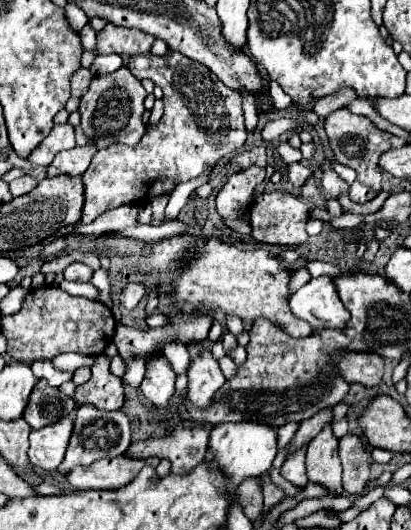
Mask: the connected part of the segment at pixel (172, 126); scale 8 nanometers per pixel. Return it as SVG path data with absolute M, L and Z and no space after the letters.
M173 51L173 55L135 55L131 57L129 65L137 79L151 79L163 89L165 111L157 125L147 125L145 135L133 147L127 145L113 145L105 151L97 151L89 169L83 173L85 183L85 205L81 223L91 223L97 215L111 207L127 205L127 203L141 203L149 199L157 199L159 195L169 195L179 183L191 181L199 177L203 171L215 167L223 157L231 155L233 151L241 149L247 141L247 129L243 125L243 111L241 111L241 97L237 91L227 87L217 75L213 75L205 65Z

